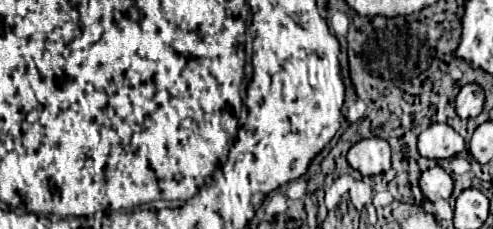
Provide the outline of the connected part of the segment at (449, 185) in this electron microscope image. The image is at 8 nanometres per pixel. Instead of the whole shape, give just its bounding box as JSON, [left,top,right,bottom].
[420,164,454,202]

